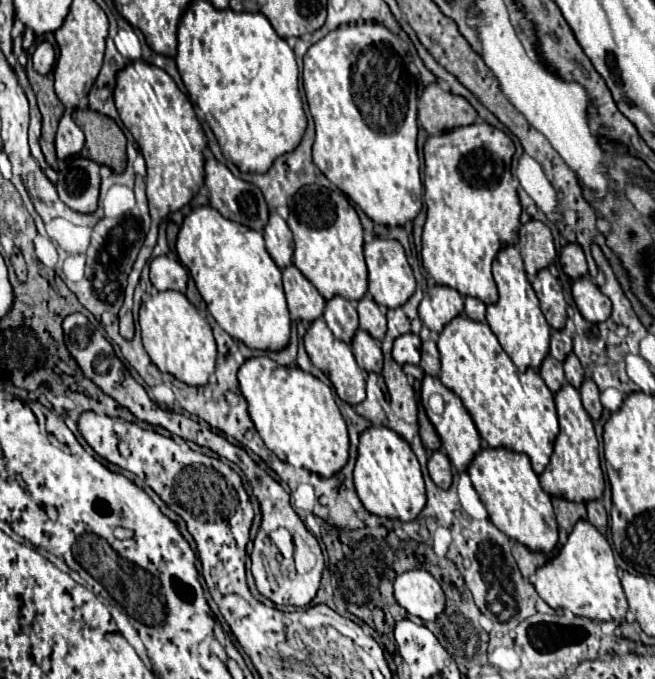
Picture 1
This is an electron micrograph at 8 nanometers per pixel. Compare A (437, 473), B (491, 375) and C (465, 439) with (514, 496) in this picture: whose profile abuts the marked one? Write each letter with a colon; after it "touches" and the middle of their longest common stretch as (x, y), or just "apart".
A: apart
B: touches (518, 452)
C: touches (473, 459)

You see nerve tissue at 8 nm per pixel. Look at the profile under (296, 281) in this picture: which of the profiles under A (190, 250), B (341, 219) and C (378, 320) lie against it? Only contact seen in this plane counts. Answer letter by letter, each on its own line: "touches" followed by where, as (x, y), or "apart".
A: touches (285, 296)
B: touches (310, 282)
C: apart

